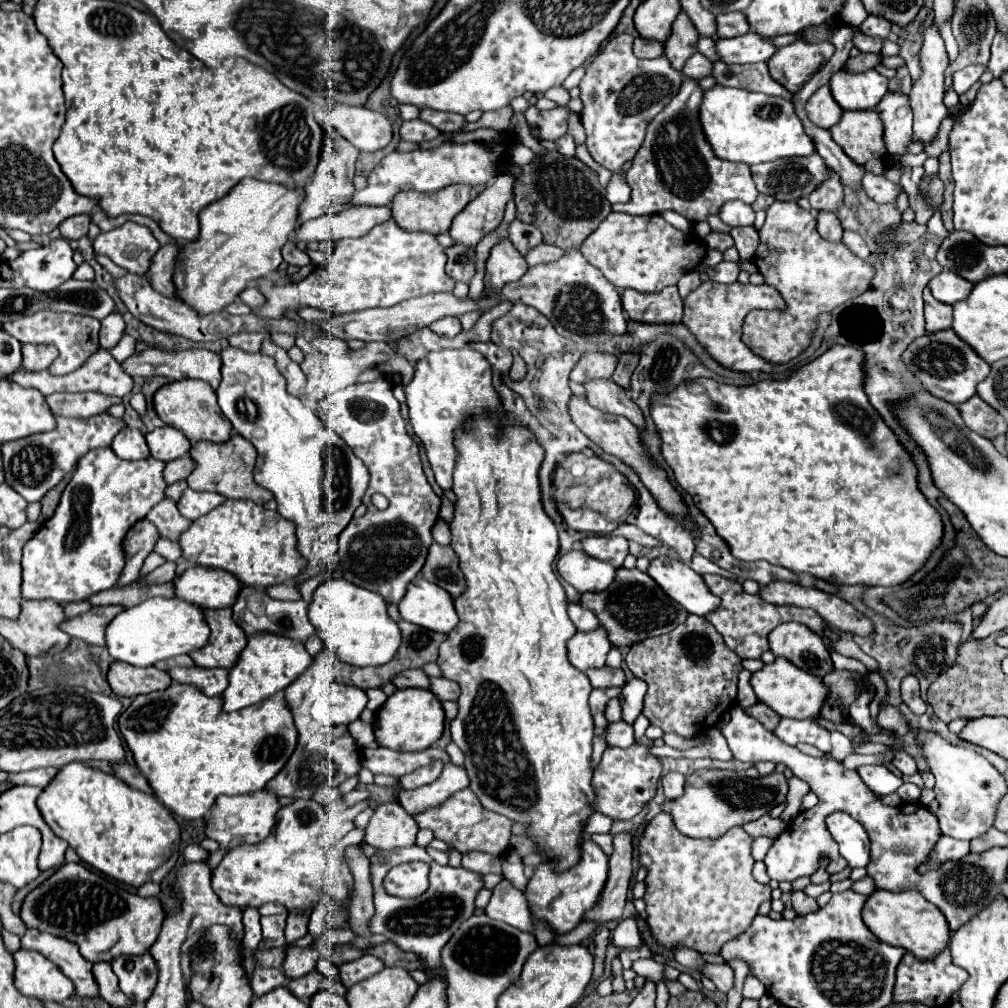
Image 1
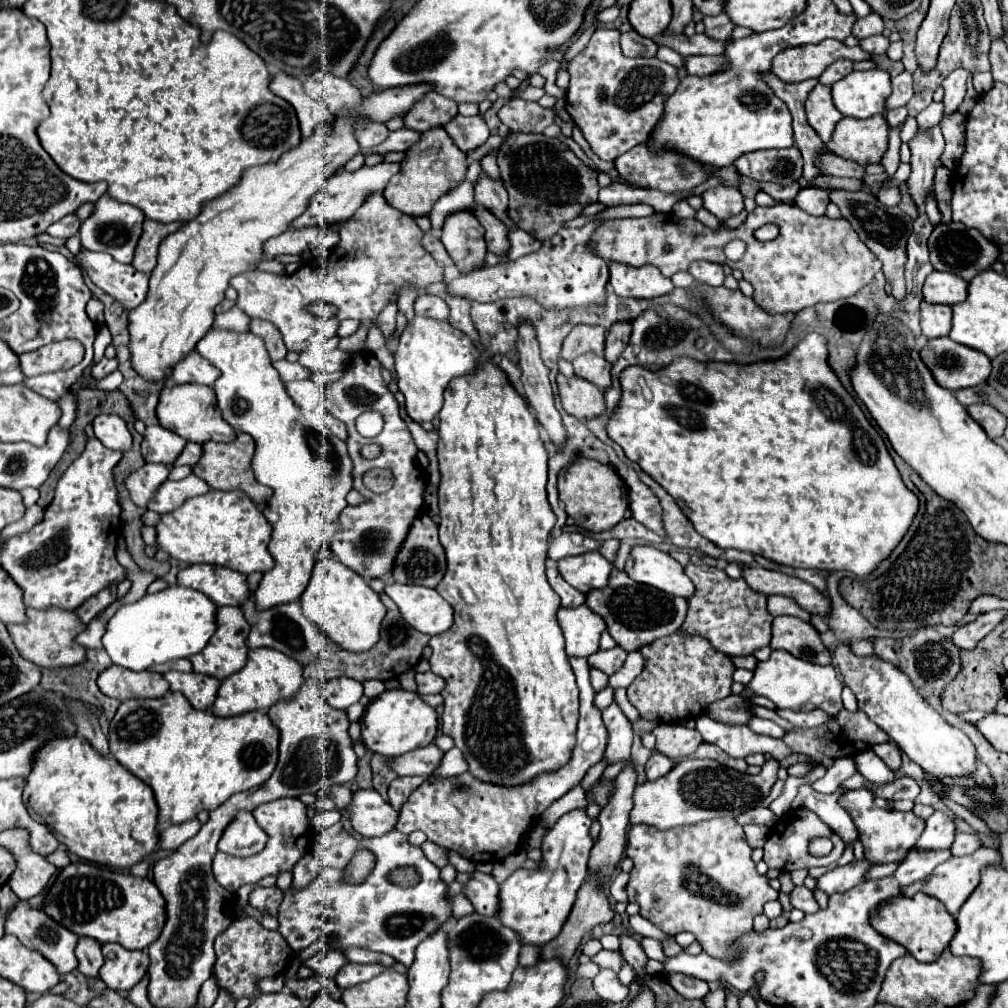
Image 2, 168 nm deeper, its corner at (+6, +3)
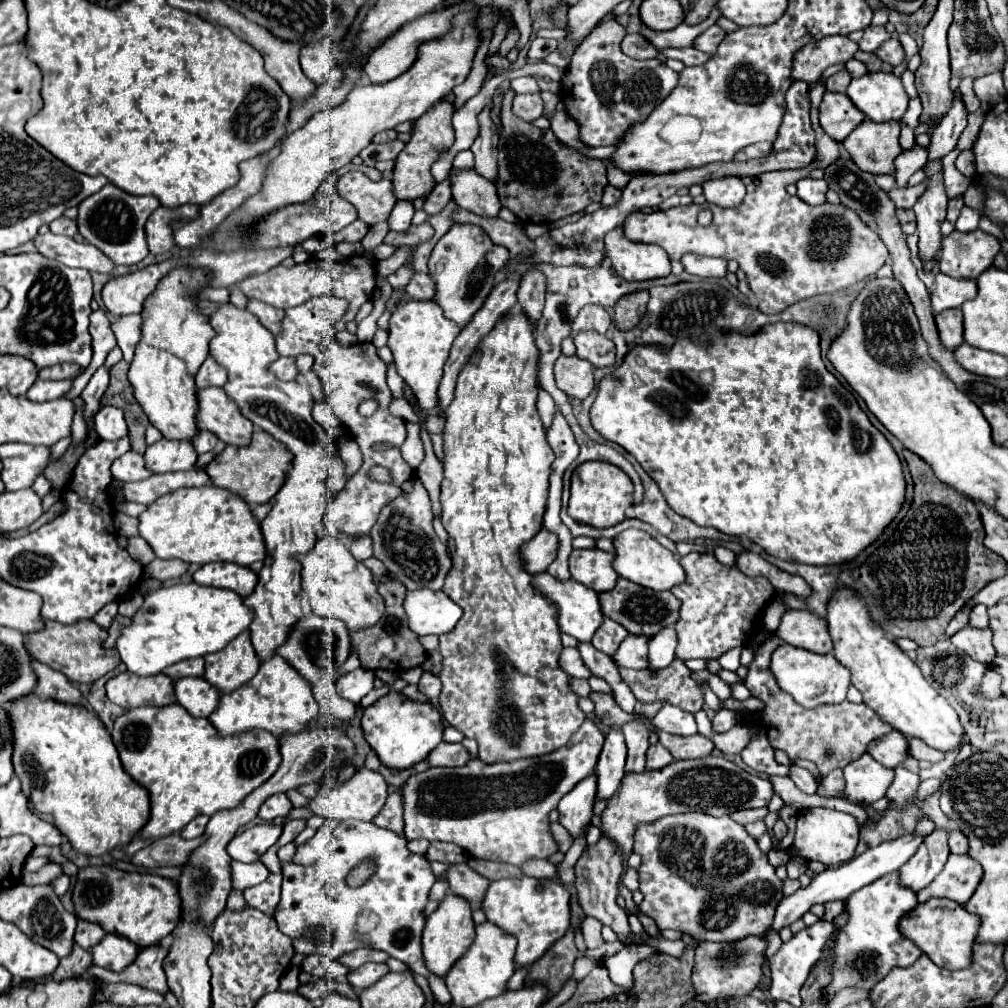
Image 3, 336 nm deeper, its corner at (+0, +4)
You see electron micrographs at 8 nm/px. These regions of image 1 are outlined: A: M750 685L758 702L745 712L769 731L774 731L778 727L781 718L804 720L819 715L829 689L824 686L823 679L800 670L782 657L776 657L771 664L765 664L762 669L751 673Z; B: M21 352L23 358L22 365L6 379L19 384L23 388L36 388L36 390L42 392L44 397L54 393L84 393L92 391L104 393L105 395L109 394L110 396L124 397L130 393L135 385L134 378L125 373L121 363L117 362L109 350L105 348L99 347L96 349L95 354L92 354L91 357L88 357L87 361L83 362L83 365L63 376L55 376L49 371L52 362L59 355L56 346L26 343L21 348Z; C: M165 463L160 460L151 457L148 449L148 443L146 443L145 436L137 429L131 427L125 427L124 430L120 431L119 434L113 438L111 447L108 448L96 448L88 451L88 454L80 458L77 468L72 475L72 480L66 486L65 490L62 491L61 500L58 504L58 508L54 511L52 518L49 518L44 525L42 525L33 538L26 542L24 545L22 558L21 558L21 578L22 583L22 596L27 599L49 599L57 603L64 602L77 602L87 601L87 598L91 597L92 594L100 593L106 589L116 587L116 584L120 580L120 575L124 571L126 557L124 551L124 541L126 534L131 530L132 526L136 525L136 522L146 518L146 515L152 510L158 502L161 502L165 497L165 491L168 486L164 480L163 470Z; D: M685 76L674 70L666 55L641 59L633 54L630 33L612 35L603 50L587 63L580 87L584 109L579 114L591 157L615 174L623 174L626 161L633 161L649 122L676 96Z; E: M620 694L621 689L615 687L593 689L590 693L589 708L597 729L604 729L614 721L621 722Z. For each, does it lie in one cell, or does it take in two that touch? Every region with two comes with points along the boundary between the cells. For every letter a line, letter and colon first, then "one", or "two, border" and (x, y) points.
A: two, border (758, 702), (760, 701), (768, 705), (781, 717)
B: two, border (21, 366), (30, 370), (48, 369)
C: two, border (111, 447), (121, 459), (137, 460), (150, 457)
D: one
E: two, border (618, 698), (614, 697), (604, 710), (605, 717), (609, 722)

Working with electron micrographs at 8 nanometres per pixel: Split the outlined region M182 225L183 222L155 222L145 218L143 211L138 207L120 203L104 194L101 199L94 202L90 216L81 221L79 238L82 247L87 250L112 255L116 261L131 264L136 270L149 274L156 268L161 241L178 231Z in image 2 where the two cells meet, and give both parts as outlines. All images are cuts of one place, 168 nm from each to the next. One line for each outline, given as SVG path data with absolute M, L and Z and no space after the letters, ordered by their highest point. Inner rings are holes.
M104 194L101 199L94 202L94 209L90 216L85 221L81 221L79 229L81 245L89 251L112 255L120 263L132 264L136 244L142 235L144 220L143 211L138 207L120 203Z
M145 218L142 235L136 244L134 260L131 265L143 273L152 273L156 268L161 241L178 231L182 225L183 222L160 223Z

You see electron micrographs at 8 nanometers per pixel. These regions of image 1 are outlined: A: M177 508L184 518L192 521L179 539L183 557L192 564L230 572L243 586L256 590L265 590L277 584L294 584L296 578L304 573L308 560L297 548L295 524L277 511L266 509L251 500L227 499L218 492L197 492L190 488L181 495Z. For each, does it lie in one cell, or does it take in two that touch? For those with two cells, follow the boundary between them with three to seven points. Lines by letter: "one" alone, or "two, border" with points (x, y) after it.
A: two, border (227, 499), (214, 509), (192, 521)

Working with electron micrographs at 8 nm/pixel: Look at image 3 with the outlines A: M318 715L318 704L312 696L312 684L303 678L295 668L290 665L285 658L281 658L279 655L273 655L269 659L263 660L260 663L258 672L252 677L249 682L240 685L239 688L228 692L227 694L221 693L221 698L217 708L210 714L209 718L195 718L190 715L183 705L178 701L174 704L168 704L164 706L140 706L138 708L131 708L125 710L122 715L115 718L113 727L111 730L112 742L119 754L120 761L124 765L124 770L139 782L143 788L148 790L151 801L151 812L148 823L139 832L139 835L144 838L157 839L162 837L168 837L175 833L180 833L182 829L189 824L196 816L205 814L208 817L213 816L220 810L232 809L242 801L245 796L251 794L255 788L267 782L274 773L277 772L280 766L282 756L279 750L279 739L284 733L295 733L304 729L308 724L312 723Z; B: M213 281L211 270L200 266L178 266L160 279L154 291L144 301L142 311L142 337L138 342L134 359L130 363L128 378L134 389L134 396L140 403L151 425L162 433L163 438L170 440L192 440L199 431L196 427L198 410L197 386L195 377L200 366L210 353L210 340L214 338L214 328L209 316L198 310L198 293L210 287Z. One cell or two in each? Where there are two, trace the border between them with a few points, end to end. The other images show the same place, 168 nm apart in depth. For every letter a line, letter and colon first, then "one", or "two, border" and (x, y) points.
A: two, border (209, 718), (209, 721), (221, 734), (237, 733), (260, 727), (267, 729), (278, 739)
B: one

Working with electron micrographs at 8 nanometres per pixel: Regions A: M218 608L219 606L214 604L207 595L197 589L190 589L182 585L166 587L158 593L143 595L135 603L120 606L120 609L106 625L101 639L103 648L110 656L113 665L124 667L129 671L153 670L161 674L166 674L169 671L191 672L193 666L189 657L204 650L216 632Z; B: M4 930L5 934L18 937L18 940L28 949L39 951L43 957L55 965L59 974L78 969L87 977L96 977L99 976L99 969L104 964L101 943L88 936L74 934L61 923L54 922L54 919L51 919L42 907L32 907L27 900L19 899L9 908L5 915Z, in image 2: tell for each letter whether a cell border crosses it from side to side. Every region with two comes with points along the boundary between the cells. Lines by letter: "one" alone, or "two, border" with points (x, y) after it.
A: two, border (188, 658), (180, 657), (163, 663), (156, 663), (151, 669)
B: two, border (79, 936), (73, 949), (77, 968)

